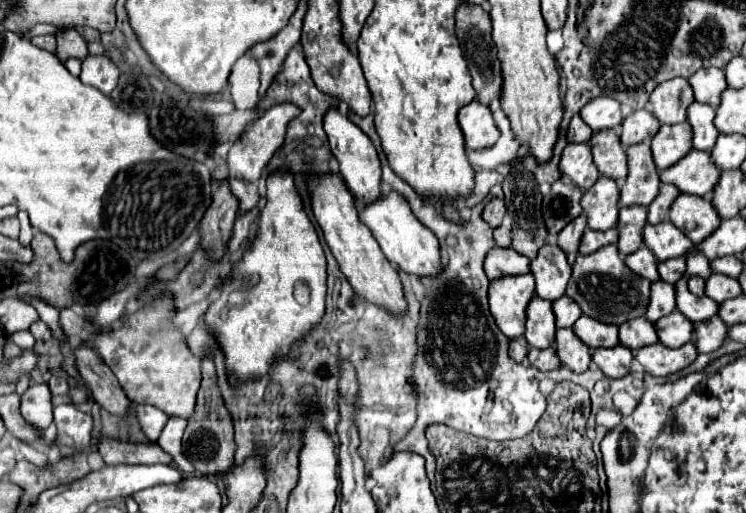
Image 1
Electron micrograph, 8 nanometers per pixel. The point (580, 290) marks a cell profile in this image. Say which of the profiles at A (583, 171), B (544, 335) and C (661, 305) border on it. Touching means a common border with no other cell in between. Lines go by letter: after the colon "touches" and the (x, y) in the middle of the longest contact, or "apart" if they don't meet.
A: apart
B: apart
C: touches (649, 299)

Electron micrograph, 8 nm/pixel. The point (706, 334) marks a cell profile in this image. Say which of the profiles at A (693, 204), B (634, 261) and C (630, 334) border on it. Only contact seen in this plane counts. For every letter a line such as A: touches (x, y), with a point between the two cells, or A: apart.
A: apart
B: apart
C: apart

